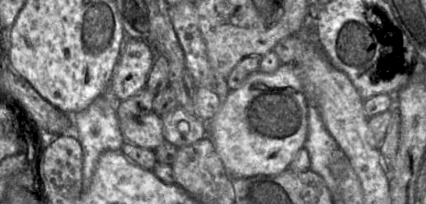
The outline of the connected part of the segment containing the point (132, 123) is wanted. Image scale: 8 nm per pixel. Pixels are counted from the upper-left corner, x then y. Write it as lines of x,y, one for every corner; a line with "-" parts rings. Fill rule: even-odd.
153,112
120,120
119,130
124,142
152,151
164,141
161,118

